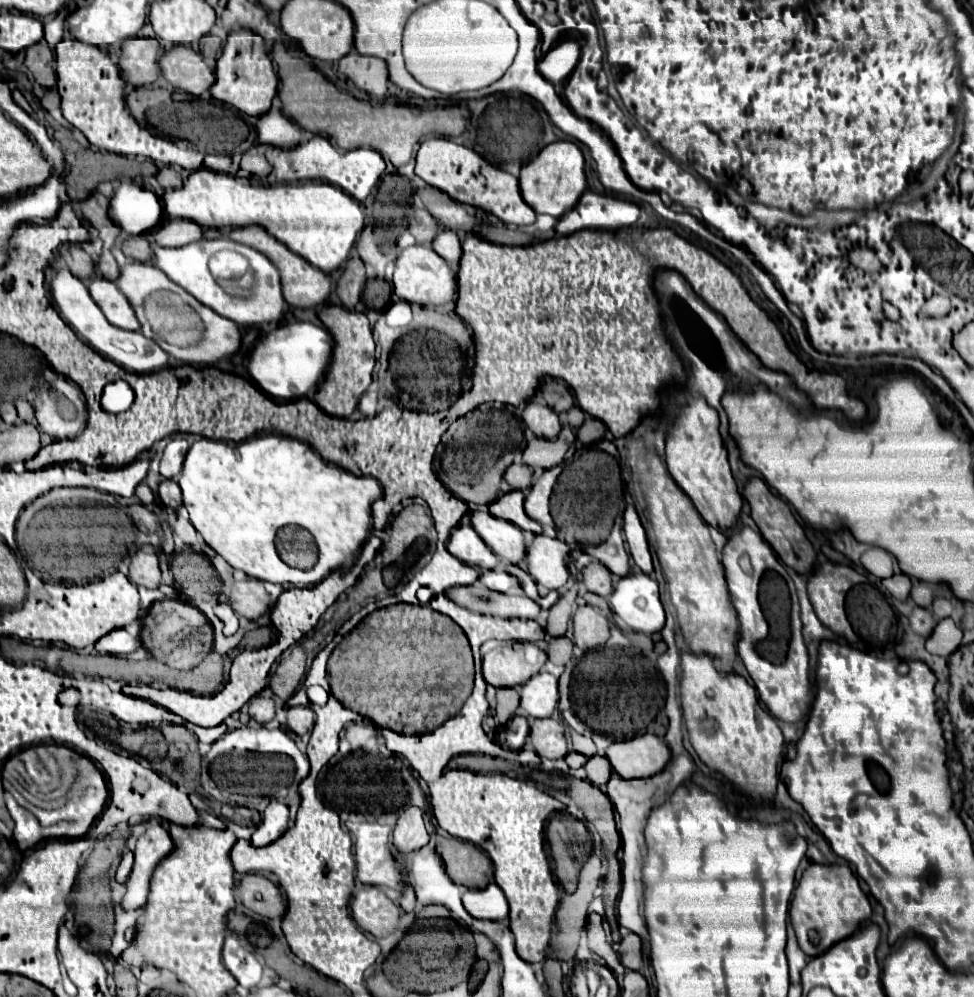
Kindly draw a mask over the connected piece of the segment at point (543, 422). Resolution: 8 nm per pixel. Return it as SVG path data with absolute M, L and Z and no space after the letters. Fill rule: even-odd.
M526 401L526 409L524 409L526 417L522 419L524 425L528 425L528 429L544 439L556 439L560 433L560 419L558 413L548 409L546 405L534 403L534 401Z

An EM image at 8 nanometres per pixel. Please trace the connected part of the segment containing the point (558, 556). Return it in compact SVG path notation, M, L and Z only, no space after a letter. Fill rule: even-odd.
M536 535L526 549L528 573L536 579L540 587L560 589L568 581L568 553L570 547L564 541Z

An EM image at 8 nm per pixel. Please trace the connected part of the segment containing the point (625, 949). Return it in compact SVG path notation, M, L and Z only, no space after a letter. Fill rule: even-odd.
M628 933L622 937L620 945L618 945L618 953L620 953L620 961L626 969L640 969L642 967L642 943L640 937L636 937L634 933Z

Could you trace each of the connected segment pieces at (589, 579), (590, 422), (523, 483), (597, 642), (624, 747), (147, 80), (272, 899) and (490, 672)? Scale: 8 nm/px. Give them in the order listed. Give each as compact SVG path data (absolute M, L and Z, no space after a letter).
M592 561L582 569L582 583L589 592L608 598L613 591L610 575L612 573L600 561Z
M586 417L586 421L576 429L576 439L584 445L592 445L594 441L602 439L604 431L606 431L606 425L600 419Z
M512 463L504 475L504 479L508 481L508 485L512 489L520 489L520 491L526 491L532 483L532 469L528 465L522 465L522 463Z
M578 607L572 619L572 633L574 633L574 645L580 651L602 647L608 637L608 619L594 611L592 607Z
M646 733L628 741L614 741L606 749L606 757L620 777L640 779L660 773L670 759L670 749L662 739Z
M126 39L122 43L122 53L118 59L122 79L134 87L154 83L158 77L158 57L160 45L156 39Z
M258 873L244 875L244 879L238 883L238 895L242 905L256 907L254 913L258 915L264 915L270 919L284 915L284 911L280 911L280 909L286 909L280 889Z
M534 643L498 645L482 657L482 673L494 687L520 687L540 671L544 661L546 653Z

